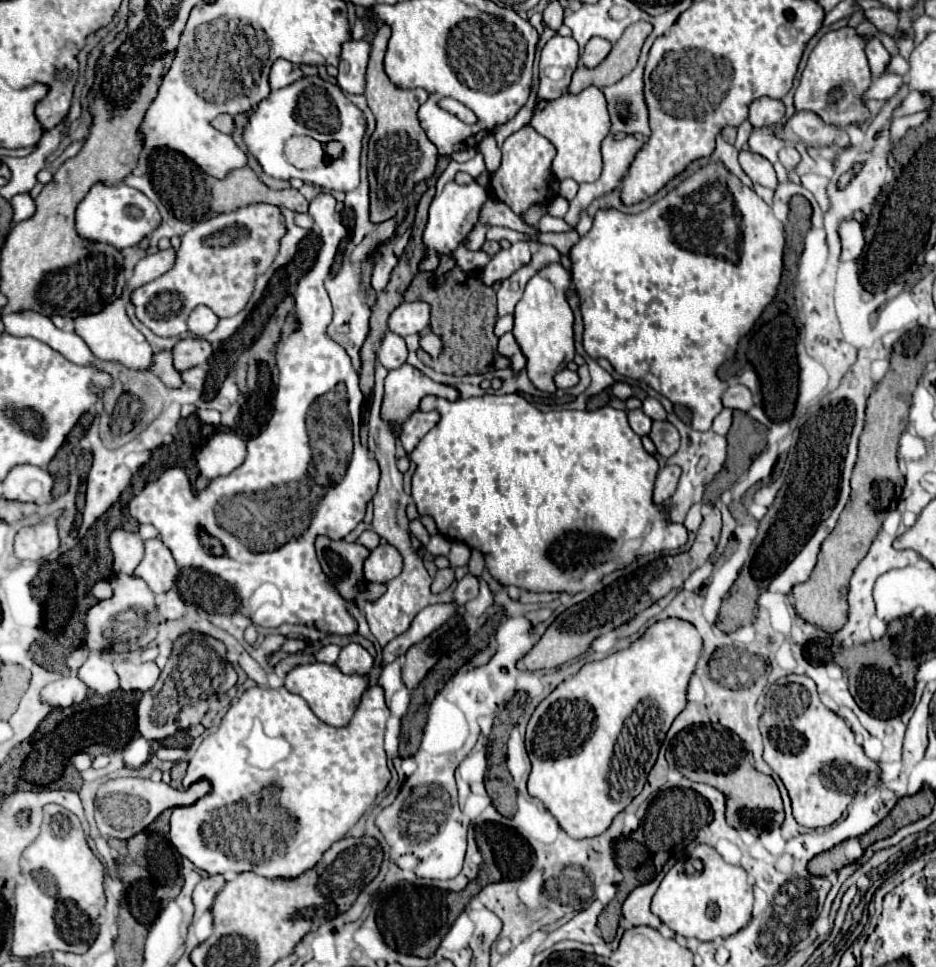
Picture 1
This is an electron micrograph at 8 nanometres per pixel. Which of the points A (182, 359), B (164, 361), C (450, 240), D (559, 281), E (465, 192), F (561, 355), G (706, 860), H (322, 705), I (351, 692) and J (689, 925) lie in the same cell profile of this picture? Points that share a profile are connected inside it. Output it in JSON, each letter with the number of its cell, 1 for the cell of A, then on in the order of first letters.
{"A":1,"B":2,"C":3,"D":4,"E":3,"F":4,"G":5,"H":6,"I":6,"J":5}

